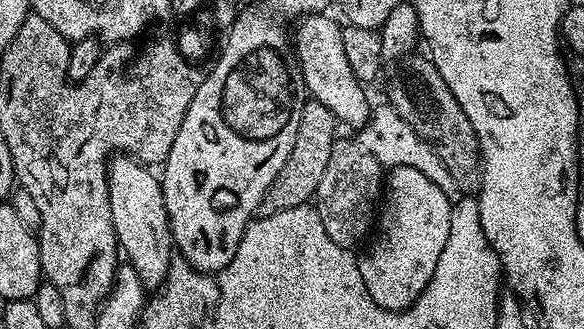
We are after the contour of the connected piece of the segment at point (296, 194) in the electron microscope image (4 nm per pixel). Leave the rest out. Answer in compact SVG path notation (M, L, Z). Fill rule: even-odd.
M309 99L302 110L302 122L298 122L298 138L294 138L294 146L290 146L290 158L282 162L282 170L278 170L278 178L270 182L270 190L260 203L260 216L278 214L278 210L294 210L294 206L309 203L318 190L318 182L322 182L322 173L326 170L326 162L330 162L330 150L338 139L338 121L336 115L322 106L322 102Z

